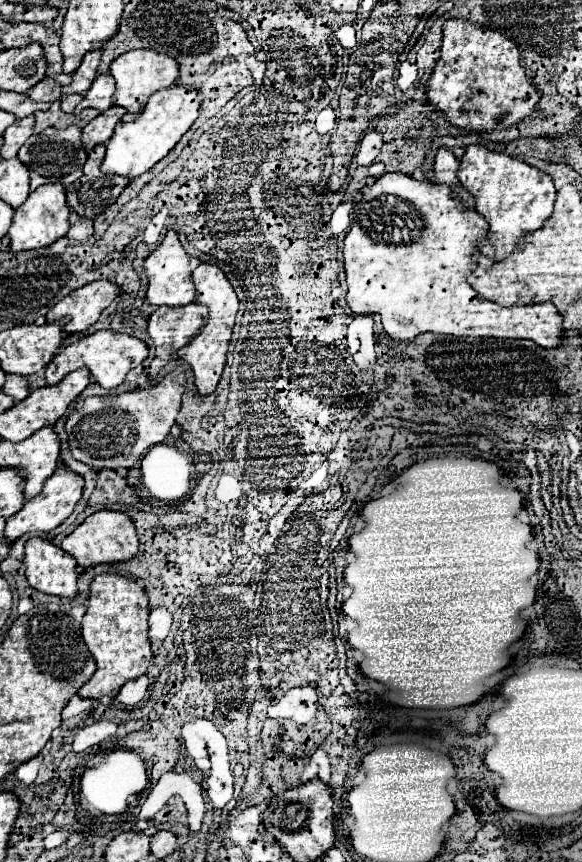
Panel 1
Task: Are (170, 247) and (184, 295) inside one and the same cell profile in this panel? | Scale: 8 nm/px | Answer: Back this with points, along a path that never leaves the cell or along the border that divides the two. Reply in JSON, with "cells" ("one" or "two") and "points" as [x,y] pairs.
{"cells":"one","points":[[166,273]]}

